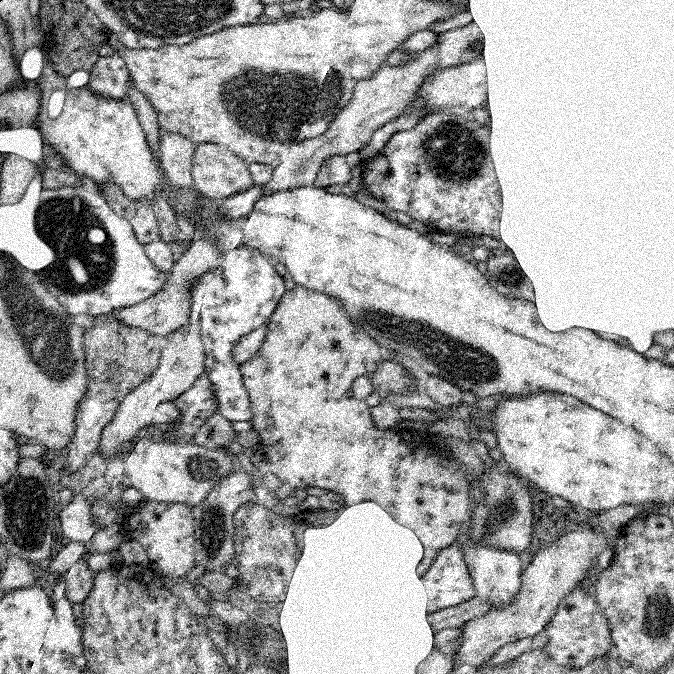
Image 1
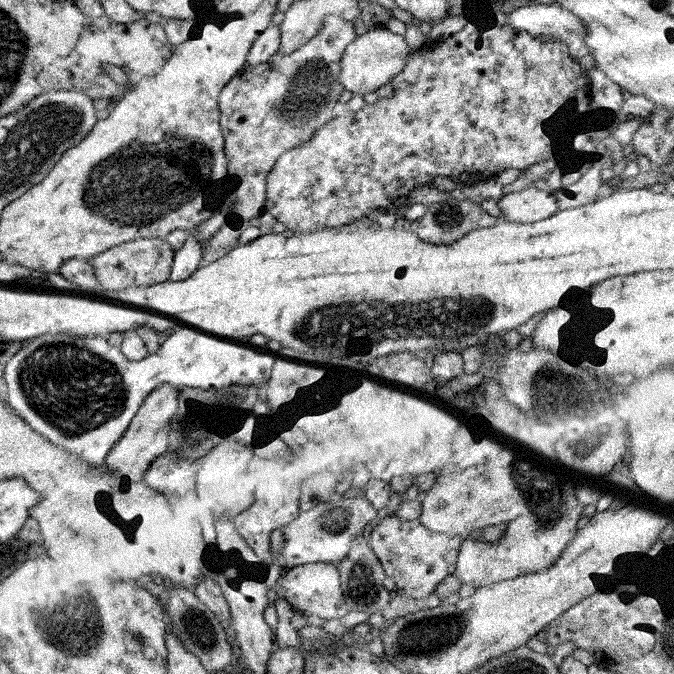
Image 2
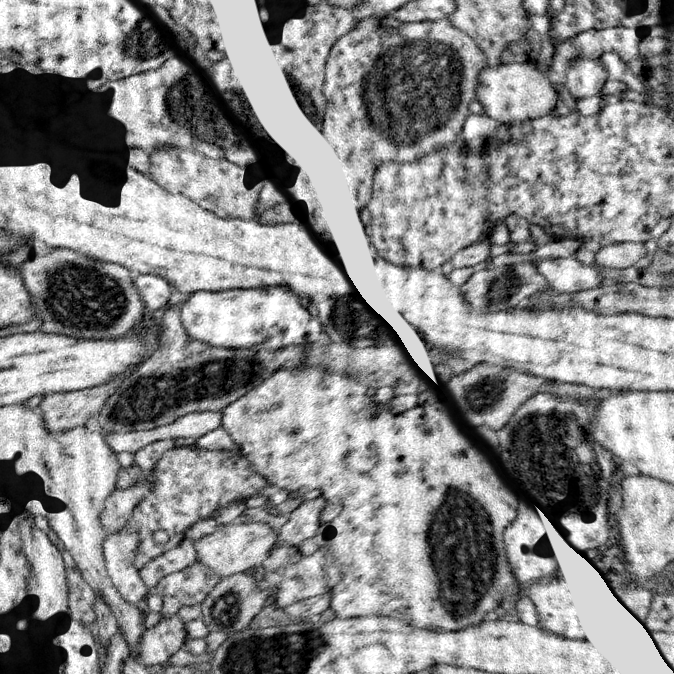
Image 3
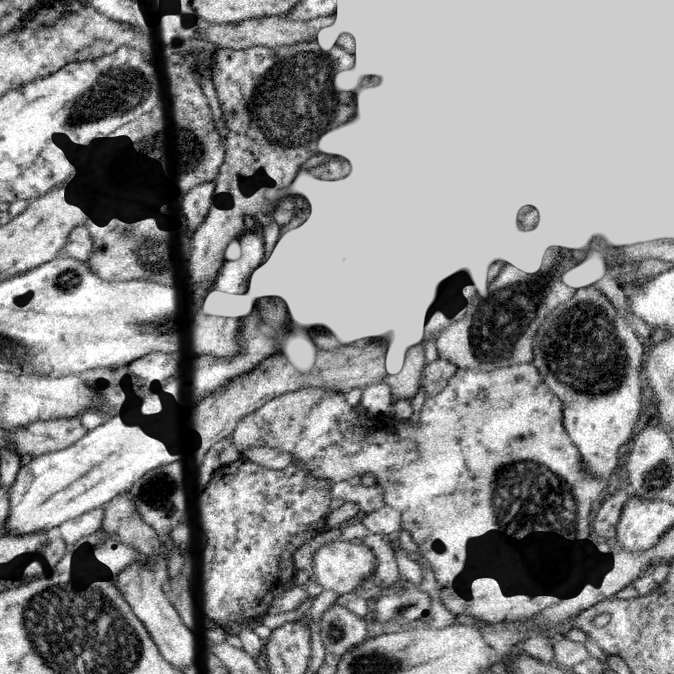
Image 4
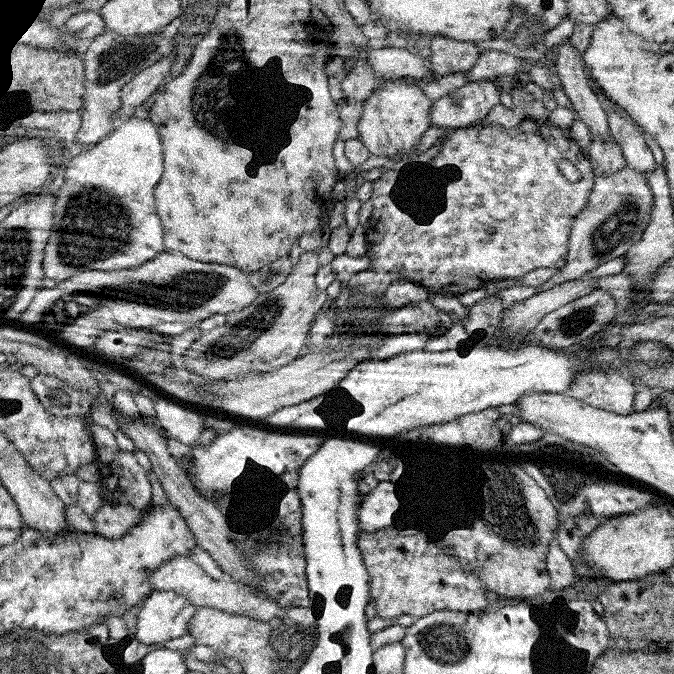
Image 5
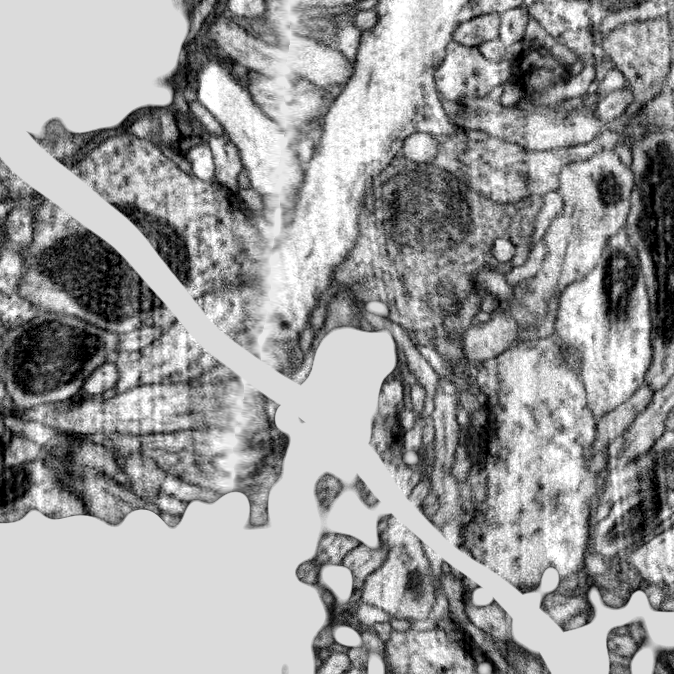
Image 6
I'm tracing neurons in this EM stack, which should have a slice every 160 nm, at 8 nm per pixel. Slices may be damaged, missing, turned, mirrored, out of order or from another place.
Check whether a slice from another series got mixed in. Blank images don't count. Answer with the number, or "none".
none

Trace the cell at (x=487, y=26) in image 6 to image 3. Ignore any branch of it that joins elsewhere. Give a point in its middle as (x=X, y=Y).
(x=510, y=92)

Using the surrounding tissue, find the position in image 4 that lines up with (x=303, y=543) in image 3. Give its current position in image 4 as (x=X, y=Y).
(x=378, y=545)

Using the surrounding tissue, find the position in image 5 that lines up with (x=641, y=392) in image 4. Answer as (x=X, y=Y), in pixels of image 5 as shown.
(x=83, y=153)

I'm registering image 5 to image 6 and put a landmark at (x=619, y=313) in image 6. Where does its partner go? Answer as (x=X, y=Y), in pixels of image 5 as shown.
(x=82, y=232)

